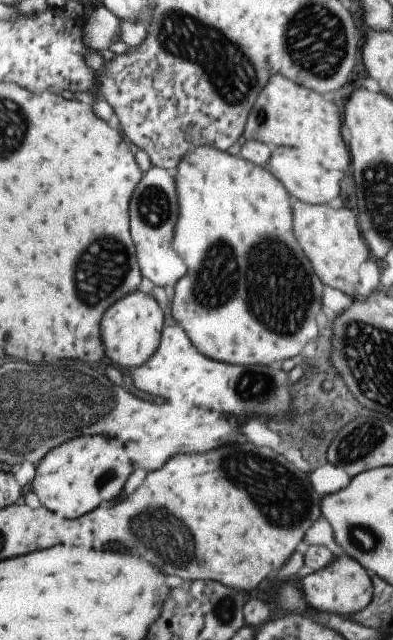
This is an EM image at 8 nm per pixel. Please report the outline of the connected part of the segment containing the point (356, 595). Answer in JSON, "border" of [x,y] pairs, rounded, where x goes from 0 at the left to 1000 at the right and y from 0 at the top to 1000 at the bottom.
{"border":[[[883,866],[852,869],[827,886],[771,900],[761,911],[794,950],[830,959],[885,964],[924,953],[947,934],[939,895]]]}

